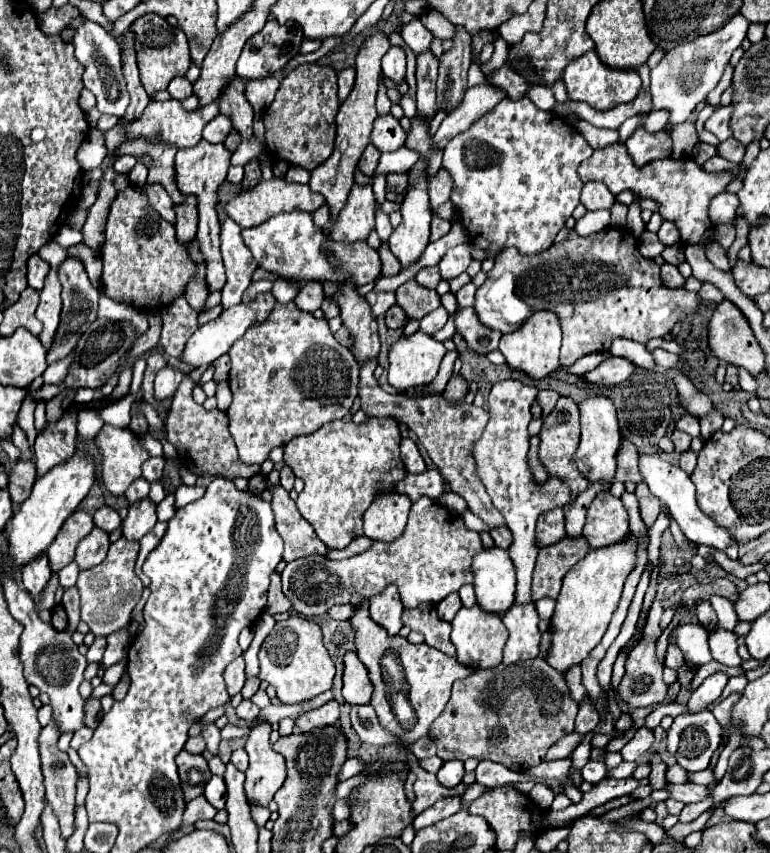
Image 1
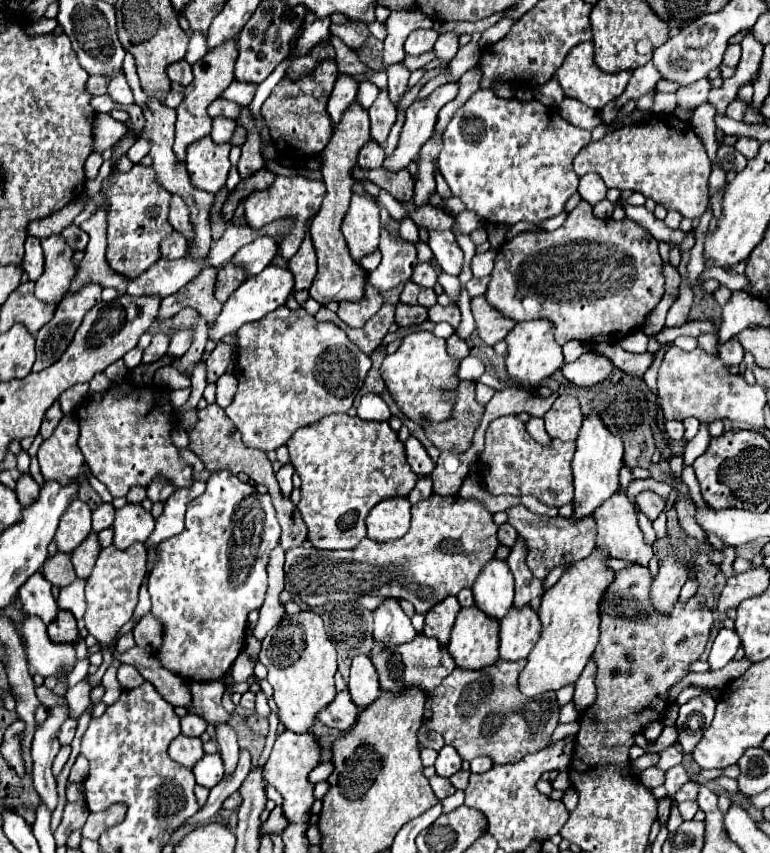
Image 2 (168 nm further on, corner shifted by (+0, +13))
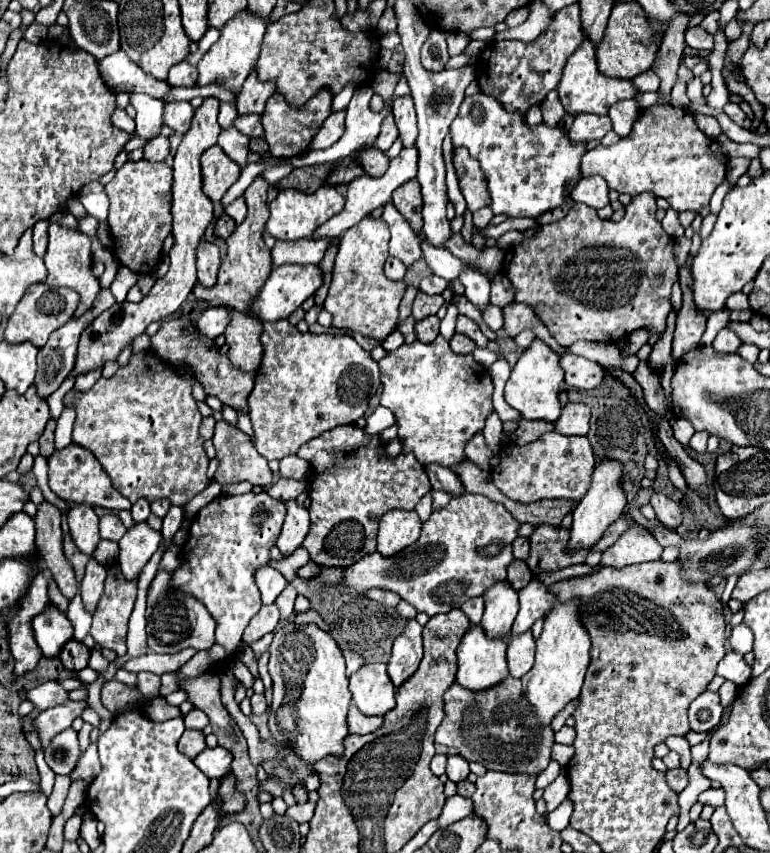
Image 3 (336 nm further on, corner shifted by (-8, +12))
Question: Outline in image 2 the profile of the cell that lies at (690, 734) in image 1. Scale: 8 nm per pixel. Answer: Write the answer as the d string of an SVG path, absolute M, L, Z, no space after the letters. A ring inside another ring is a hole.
M696 696L680 706L676 728L678 728L678 744L684 754L692 754L704 730L708 730L714 718L716 700L710 696Z

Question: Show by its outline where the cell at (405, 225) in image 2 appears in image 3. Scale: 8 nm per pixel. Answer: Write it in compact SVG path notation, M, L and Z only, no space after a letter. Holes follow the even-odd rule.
M424 241L422 243L422 253L424 253L424 259L426 263L430 265L430 269L444 277L446 281L448 279L458 279L460 273L464 271L464 261L456 259L454 255L450 255L450 251L446 249L440 249L440 247L434 247L432 243Z

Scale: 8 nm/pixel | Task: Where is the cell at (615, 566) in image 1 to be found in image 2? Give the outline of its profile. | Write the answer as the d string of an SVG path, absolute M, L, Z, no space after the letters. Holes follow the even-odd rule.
M594 548L588 558L570 562L560 580L542 596L542 606L538 610L542 634L528 654L526 668L520 672L518 686L522 694L538 696L546 690L560 690L576 682L582 674L600 636L600 600L616 576L608 566L608 558L608 550Z

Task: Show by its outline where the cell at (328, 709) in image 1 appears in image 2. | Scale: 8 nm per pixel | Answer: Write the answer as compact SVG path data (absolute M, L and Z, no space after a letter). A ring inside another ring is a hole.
M348 690L338 692L336 698L318 712L318 720L328 728L336 728L336 730L350 728L356 722L356 716L358 716L358 706L350 700Z

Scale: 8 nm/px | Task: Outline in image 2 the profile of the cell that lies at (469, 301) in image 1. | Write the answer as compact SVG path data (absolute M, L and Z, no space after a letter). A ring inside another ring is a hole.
M472 278L468 284L466 284L466 290L468 294L474 298L474 296L482 296L484 290L488 286L488 278Z

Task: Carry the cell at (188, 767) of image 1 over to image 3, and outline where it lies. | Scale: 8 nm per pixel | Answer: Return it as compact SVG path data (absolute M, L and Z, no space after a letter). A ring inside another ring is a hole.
M186 729L178 741L178 751L184 753L188 759L194 759L194 755L198 755L204 747L204 733L196 729Z

